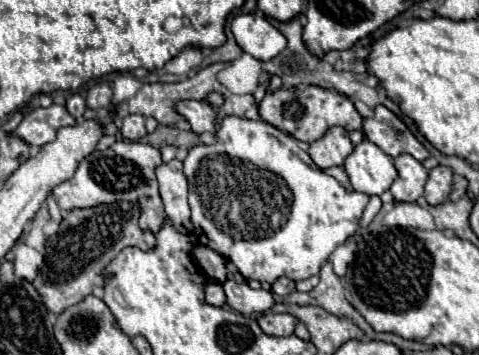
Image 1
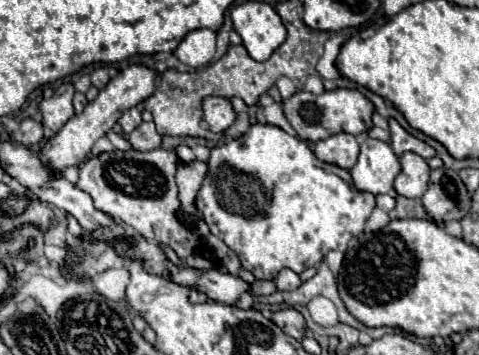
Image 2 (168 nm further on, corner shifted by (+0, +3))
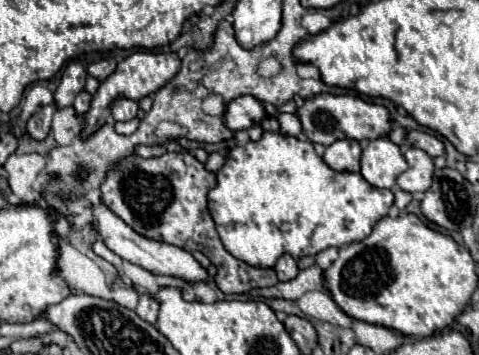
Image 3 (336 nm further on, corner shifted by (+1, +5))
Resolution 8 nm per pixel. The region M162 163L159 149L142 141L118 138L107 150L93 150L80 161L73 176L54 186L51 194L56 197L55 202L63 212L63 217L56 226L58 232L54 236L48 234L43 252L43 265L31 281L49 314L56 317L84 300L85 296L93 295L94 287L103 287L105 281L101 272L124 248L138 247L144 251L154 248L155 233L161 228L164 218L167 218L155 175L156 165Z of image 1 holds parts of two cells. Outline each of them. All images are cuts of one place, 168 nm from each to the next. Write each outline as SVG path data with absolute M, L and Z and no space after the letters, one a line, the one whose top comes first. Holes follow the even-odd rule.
M118 138L118 141L107 150L93 150L89 156L78 164L76 172L68 180L54 186L51 194L56 197L56 203L62 212L67 212L75 208L90 208L99 204L112 203L112 201L139 201L142 206L142 215L139 218L139 226L144 230L151 230L157 233L161 228L167 214L161 204L159 186L155 175L156 165L163 163L159 149L154 148L142 141L129 141Z
M112 201L63 212L62 221L56 226L58 232L47 236L41 270L31 281L49 314L56 317L85 296L93 295L94 287L103 287L101 272L124 248L138 247L144 251L154 248L155 233L139 226L141 215L139 201Z

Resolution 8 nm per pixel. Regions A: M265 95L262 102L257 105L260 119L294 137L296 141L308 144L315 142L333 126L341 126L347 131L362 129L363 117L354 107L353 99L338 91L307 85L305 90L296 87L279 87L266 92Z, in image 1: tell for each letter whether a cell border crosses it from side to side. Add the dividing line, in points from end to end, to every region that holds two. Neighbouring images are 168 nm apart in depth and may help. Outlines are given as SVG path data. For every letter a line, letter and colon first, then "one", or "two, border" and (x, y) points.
A: one

